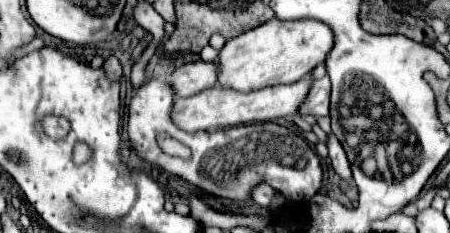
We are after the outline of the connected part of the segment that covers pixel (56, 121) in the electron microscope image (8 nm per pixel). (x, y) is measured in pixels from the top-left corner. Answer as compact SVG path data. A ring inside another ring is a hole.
M46 115L40 119L40 125L44 129L44 133L52 139L62 139L64 135L68 135L70 131L70 123L64 117L56 117L56 115Z

